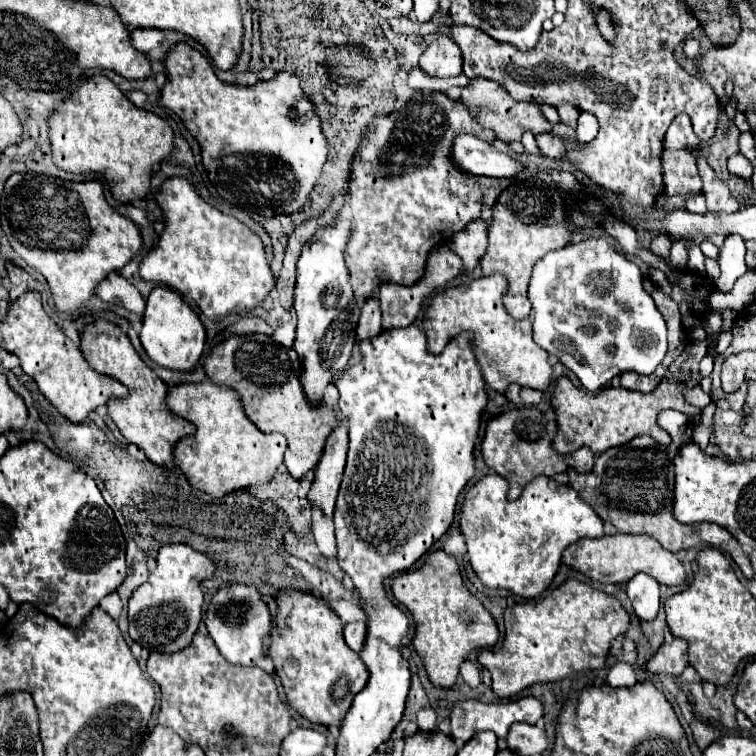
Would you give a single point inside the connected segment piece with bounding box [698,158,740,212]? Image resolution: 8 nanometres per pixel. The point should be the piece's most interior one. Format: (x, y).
(719, 199)

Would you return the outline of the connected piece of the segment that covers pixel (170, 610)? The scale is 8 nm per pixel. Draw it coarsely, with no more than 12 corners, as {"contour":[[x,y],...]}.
{"contour":[[158,550],[130,598],[130,638],[150,652],[190,644],[214,560]]}

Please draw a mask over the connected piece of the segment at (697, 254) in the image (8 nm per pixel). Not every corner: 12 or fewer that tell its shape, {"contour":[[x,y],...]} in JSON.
{"contour":[[699,245],[688,250],[688,269],[705,273],[704,260]]}

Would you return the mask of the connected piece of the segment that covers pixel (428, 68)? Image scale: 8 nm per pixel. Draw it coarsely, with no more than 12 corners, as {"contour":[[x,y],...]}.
{"contour":[[434,36],[420,56],[430,76],[458,76],[462,54],[450,36]]}

